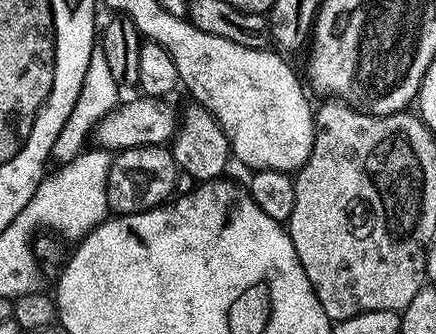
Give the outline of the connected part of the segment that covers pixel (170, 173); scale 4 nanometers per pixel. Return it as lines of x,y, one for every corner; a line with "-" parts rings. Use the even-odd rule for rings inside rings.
144,144
142,148
128,148
125,152
116,153
107,174
108,211
118,216
130,216
136,212
162,207
174,195
178,171
172,151
165,146

